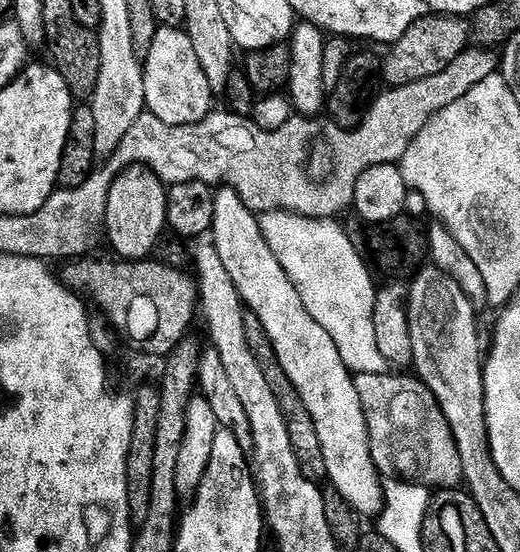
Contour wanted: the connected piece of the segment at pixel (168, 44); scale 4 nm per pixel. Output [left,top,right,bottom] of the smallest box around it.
[143,26,213,126]

